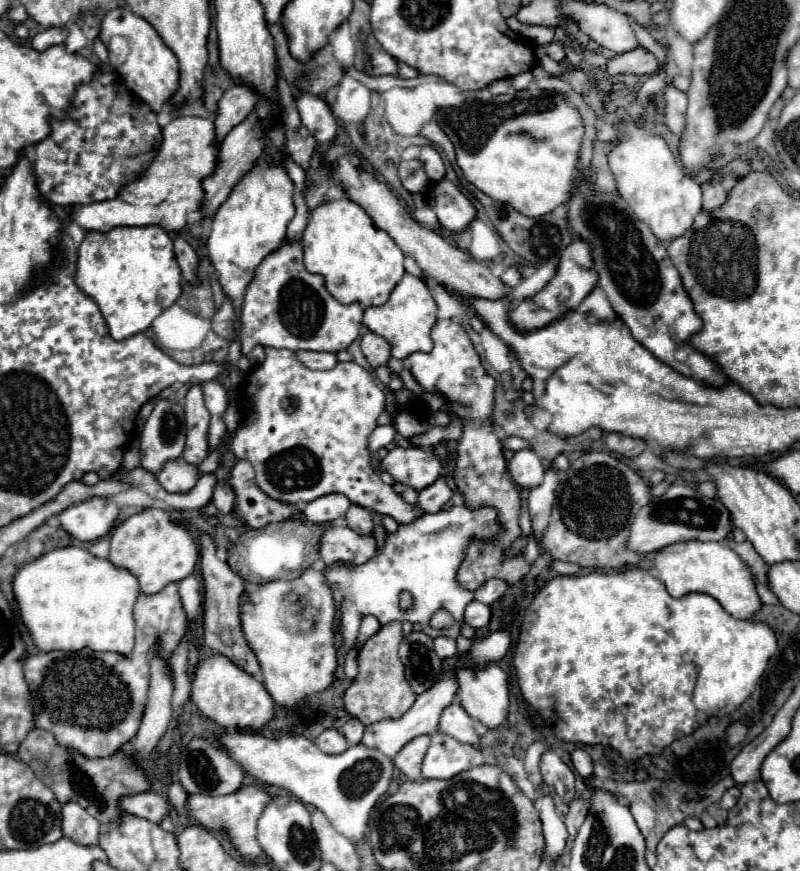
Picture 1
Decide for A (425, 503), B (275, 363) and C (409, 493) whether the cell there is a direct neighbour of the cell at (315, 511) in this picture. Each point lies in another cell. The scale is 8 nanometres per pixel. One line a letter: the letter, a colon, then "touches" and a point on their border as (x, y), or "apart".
A: apart
B: touches (329, 494)
C: apart

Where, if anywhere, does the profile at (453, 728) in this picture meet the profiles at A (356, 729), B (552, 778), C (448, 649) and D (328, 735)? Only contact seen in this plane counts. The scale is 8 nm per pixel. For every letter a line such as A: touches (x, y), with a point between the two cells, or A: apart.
A: apart
B: apart
C: apart
D: apart

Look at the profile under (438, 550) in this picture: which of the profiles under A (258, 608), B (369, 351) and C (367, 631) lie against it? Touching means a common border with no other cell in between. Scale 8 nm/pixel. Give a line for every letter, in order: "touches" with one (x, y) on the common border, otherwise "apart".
A: touches (329, 589)
B: apart
C: touches (360, 623)

